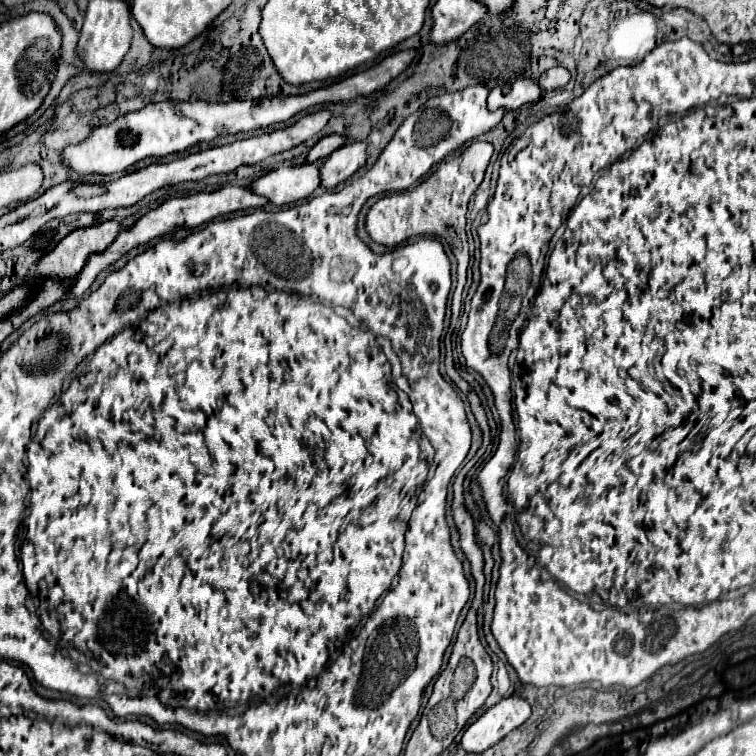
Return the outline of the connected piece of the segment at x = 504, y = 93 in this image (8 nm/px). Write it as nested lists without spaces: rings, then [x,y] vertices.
[[[518,78],[514,80],[510,86],[496,86],[492,88],[488,102],[490,108],[498,108],[498,106],[506,106],[506,110],[518,110],[528,102],[538,100],[542,94],[542,88],[538,86],[538,80],[534,78]]]

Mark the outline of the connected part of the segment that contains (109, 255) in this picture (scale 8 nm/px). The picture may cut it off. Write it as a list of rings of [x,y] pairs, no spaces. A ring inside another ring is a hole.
[[[226,186],[226,188],[220,188],[220,190],[214,190],[214,192],[200,192],[200,194],[192,194],[192,198],[170,198],[166,200],[162,206],[150,210],[148,214],[144,214],[132,228],[128,230],[122,230],[118,234],[118,238],[100,254],[92,254],[86,262],[86,266],[82,268],[82,272],[78,274],[76,282],[74,282],[74,290],[72,290],[72,296],[74,298],[80,298],[90,286],[92,282],[96,280],[96,276],[108,268],[110,264],[114,264],[118,258],[122,258],[126,252],[130,252],[132,248],[140,246],[140,244],[146,244],[158,236],[164,236],[176,228],[196,228],[204,222],[210,222],[222,214],[230,214],[230,212],[238,212],[238,210],[248,210],[248,208],[262,208],[268,204],[268,198],[260,196],[260,194],[254,194],[250,190],[250,186]]]

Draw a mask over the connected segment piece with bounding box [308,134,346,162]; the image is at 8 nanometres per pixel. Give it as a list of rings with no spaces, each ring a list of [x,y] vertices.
[[[330,134],[330,136],[324,136],[320,138],[310,150],[308,150],[308,162],[318,162],[318,160],[324,160],[328,158],[338,146],[346,144],[346,140],[338,134]]]

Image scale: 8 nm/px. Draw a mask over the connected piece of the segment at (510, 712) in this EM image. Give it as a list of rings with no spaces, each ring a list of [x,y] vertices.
[[[508,696],[488,708],[476,722],[468,726],[462,736],[462,748],[466,752],[484,752],[494,746],[508,732],[524,724],[530,716],[530,704],[522,696]]]

